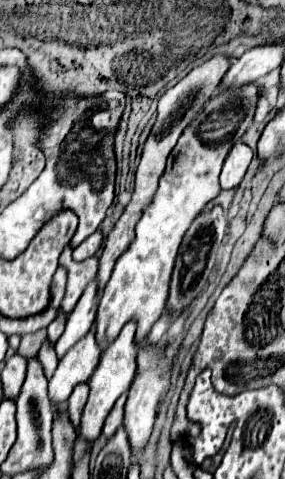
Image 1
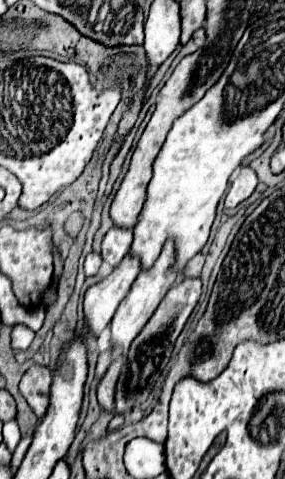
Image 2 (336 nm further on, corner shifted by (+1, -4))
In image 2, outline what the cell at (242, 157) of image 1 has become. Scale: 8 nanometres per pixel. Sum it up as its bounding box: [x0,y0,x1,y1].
[225,167,257,207]

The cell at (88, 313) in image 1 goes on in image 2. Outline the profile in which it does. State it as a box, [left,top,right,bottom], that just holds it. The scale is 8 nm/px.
[101,225,133,267]

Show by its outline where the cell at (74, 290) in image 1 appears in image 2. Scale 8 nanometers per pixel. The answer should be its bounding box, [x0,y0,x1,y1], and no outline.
[19,365,51,419]

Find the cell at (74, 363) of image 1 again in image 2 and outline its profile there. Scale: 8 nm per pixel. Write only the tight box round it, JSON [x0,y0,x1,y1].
[85,253,139,335]

